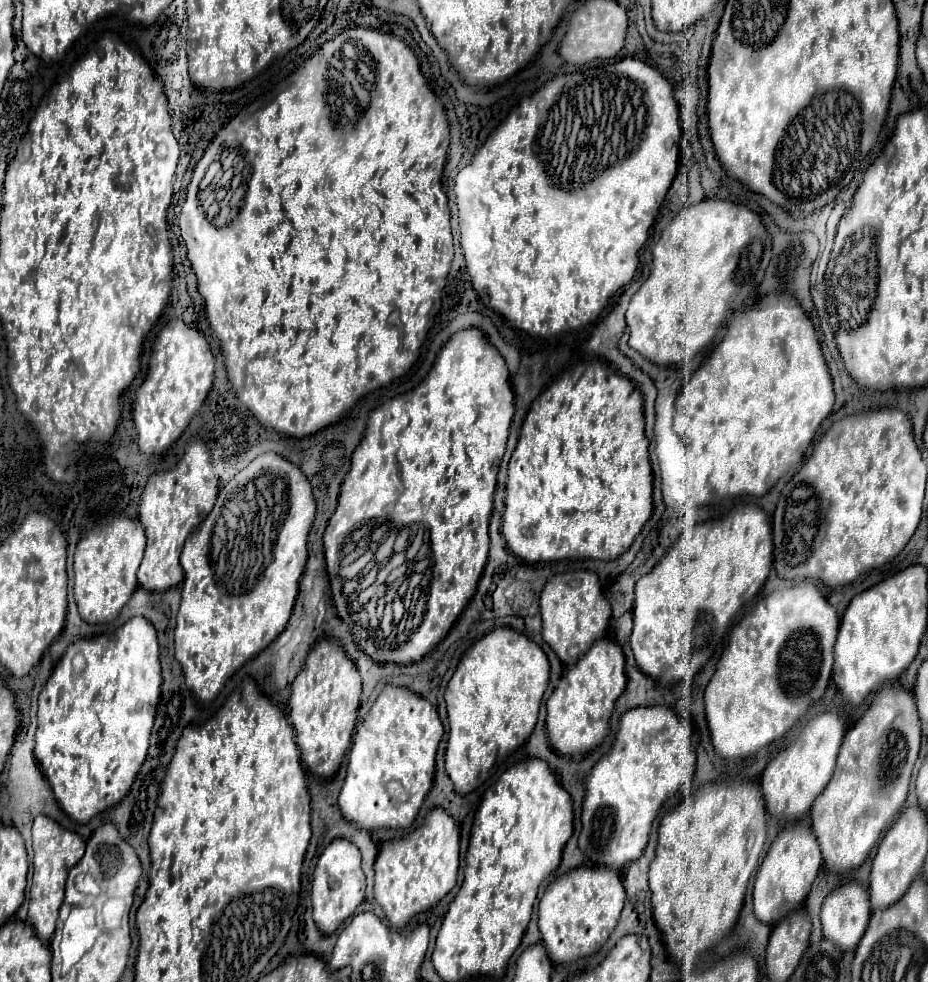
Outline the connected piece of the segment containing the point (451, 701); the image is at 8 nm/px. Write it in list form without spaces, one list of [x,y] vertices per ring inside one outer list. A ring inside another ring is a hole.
[[[499,626],[477,640],[459,660],[445,690],[449,740],[445,768],[459,794],[467,794],[489,778],[497,756],[505,756],[521,746],[535,722],[549,680],[549,660],[545,652],[525,634]]]

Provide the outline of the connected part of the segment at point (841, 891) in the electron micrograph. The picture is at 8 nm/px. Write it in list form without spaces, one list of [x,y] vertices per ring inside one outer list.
[[[847,882],[835,888],[821,906],[821,924],[823,924],[823,938],[835,942],[837,948],[855,950],[871,916],[871,904],[869,904],[869,890],[861,882]]]

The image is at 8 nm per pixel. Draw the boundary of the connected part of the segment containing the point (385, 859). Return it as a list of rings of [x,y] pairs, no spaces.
[[[435,806],[427,812],[423,824],[399,840],[385,840],[379,846],[375,858],[375,902],[383,908],[383,914],[391,926],[399,928],[409,922],[411,916],[433,908],[457,882],[459,870],[459,824],[443,808]]]

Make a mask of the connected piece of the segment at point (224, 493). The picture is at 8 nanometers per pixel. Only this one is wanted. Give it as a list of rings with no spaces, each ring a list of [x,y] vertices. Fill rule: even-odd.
[[[267,452],[267,454],[257,456],[247,468],[243,468],[233,480],[229,480],[219,490],[219,496],[215,500],[213,510],[207,514],[207,518],[187,538],[187,542],[183,546],[183,552],[181,552],[181,566],[183,566],[185,578],[181,582],[181,604],[179,604],[177,626],[175,626],[175,658],[183,666],[187,688],[193,690],[201,702],[205,702],[205,704],[211,702],[219,694],[219,690],[223,688],[225,680],[237,668],[241,668],[249,658],[253,658],[261,650],[265,650],[285,630],[287,620],[291,616],[291,608],[295,604],[297,590],[299,590],[299,580],[301,580],[301,574],[303,574],[305,564],[307,564],[307,536],[311,532],[313,520],[315,520],[315,498],[311,496],[311,484],[307,480],[307,476],[303,476],[303,472],[299,470],[299,466],[295,466],[293,462],[285,460],[283,456],[279,456],[275,452]]]

